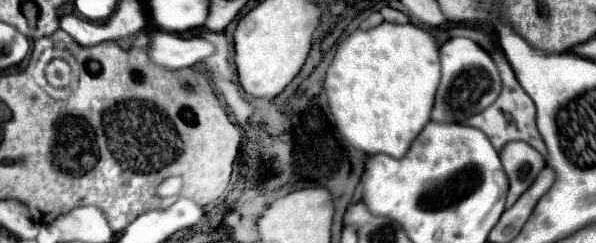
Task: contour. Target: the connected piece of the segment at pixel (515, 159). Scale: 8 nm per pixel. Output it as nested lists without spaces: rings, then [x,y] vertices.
[[[511,141],[507,143],[501,153],[503,169],[509,177],[509,193],[507,193],[507,205],[511,207],[517,197],[535,181],[537,173],[545,167],[545,159],[539,151],[535,151],[531,145],[523,141]]]

